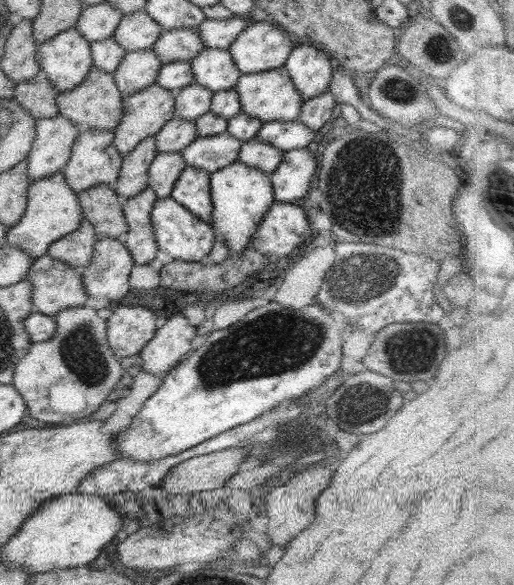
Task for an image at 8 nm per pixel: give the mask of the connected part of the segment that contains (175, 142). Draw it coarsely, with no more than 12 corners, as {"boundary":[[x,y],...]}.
{"boundary":[[174,116],[155,134],[157,152],[179,153],[195,121]]}

